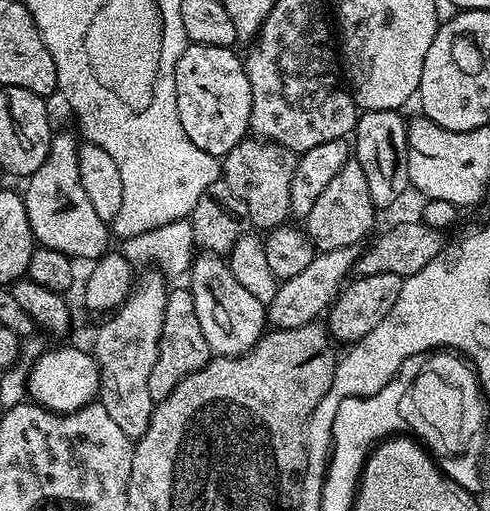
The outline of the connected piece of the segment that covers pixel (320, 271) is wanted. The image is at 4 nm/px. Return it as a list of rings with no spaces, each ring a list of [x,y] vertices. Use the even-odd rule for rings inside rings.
[[[355,246],[330,252],[318,251],[314,255],[311,266],[295,274],[295,278],[287,278],[278,283],[275,298],[267,305],[268,323],[277,328],[302,328],[314,323],[320,317],[317,315],[320,312],[322,315],[328,309],[329,305],[337,299],[337,293],[350,279],[356,267],[358,255],[358,249]]]

